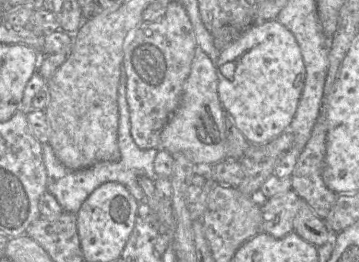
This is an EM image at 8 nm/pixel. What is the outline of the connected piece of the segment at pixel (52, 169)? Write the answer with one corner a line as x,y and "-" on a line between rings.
122,68
118,85
118,147
121,154
118,161
101,161
84,169
71,170
59,161
48,143
41,144
43,161
47,174
47,191
56,198
62,209
66,212
77,214
86,198
97,187
106,182
117,182
124,185
139,203
144,202
145,195
138,185
137,179
139,176
145,176
153,181
156,178
154,159
159,150
157,148
140,149
131,136
129,109
126,101
126,83
127,76

